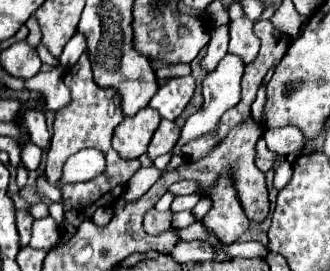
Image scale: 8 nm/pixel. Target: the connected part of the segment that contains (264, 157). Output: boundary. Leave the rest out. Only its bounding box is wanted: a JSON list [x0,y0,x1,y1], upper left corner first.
[256,137,278,173]

